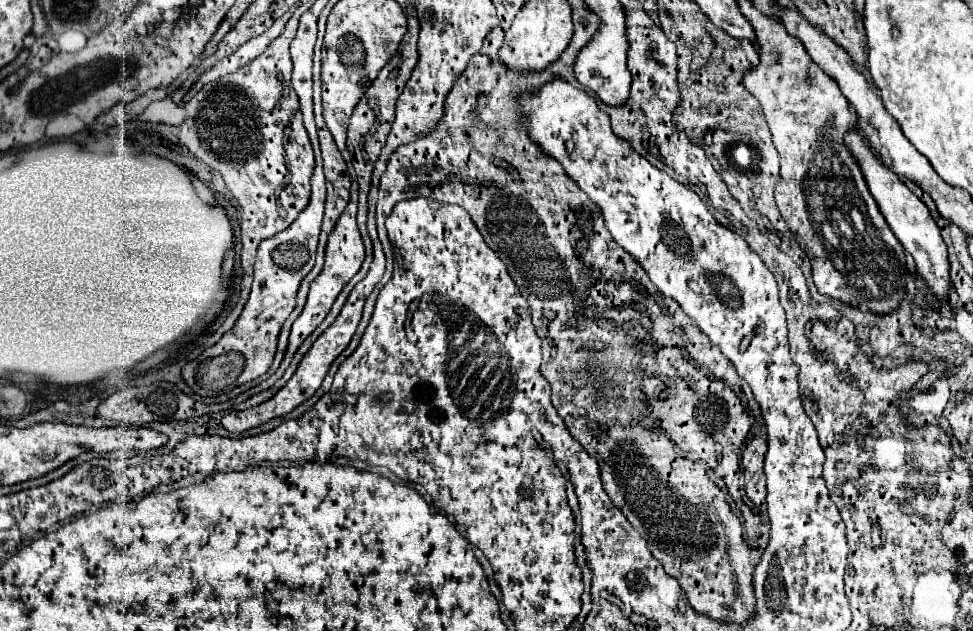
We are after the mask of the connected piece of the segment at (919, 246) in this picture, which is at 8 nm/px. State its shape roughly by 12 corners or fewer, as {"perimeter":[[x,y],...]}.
{"perimeter":[[856,131],[858,159],[886,223],[938,303],[950,301],[948,251],[928,207]]}

